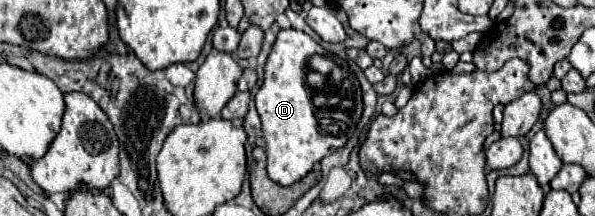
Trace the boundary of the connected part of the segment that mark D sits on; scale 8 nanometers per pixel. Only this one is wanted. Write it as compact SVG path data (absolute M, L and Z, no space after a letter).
M297 29L277 33L255 105L263 125L263 139L269 145L267 173L279 185L297 183L325 155L343 147L355 133L363 111L361 87L347 61L325 51Z

